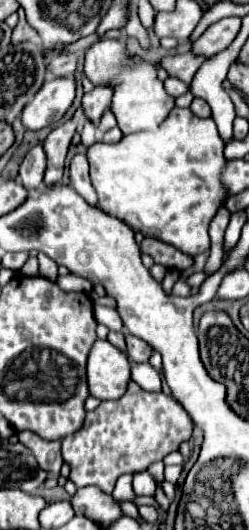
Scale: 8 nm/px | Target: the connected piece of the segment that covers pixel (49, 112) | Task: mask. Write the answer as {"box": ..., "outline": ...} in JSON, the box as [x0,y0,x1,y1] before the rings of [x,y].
{"box":[23,75,75,131],"outline":[[[75,75],[49,77],[23,109],[23,125],[31,131],[57,123],[75,99]]]}

